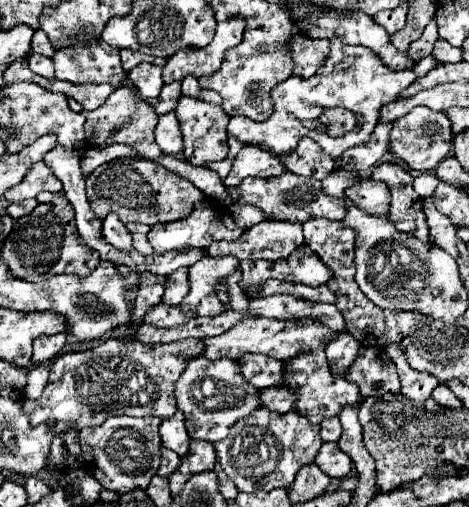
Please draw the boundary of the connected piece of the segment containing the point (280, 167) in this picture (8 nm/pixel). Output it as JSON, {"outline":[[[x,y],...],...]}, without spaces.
{"outline":[[[248,145],[248,149],[242,149],[234,161],[232,171],[224,179],[226,187],[236,187],[246,177],[278,177],[286,173],[286,165],[280,157],[262,151],[260,147]]]}

